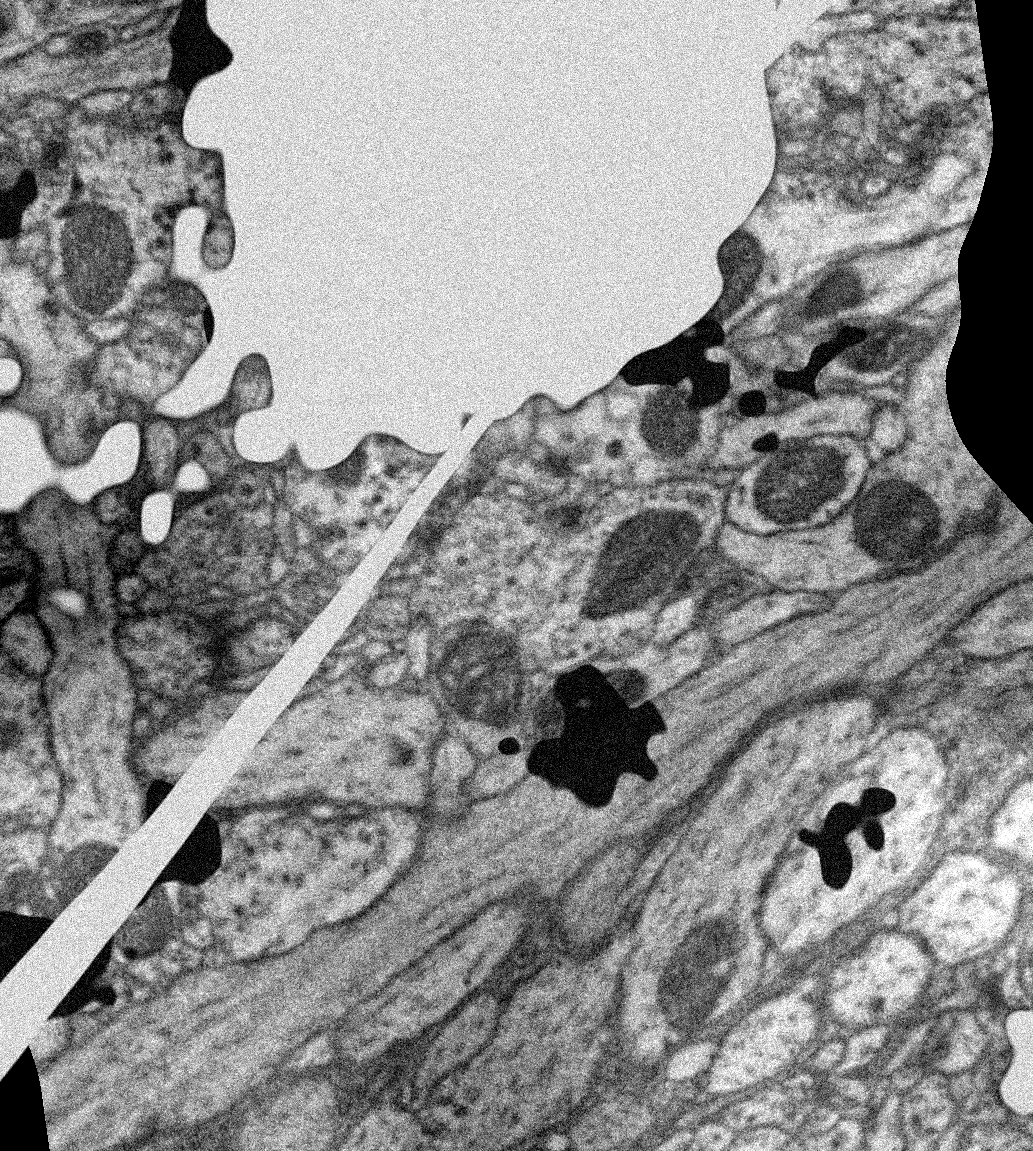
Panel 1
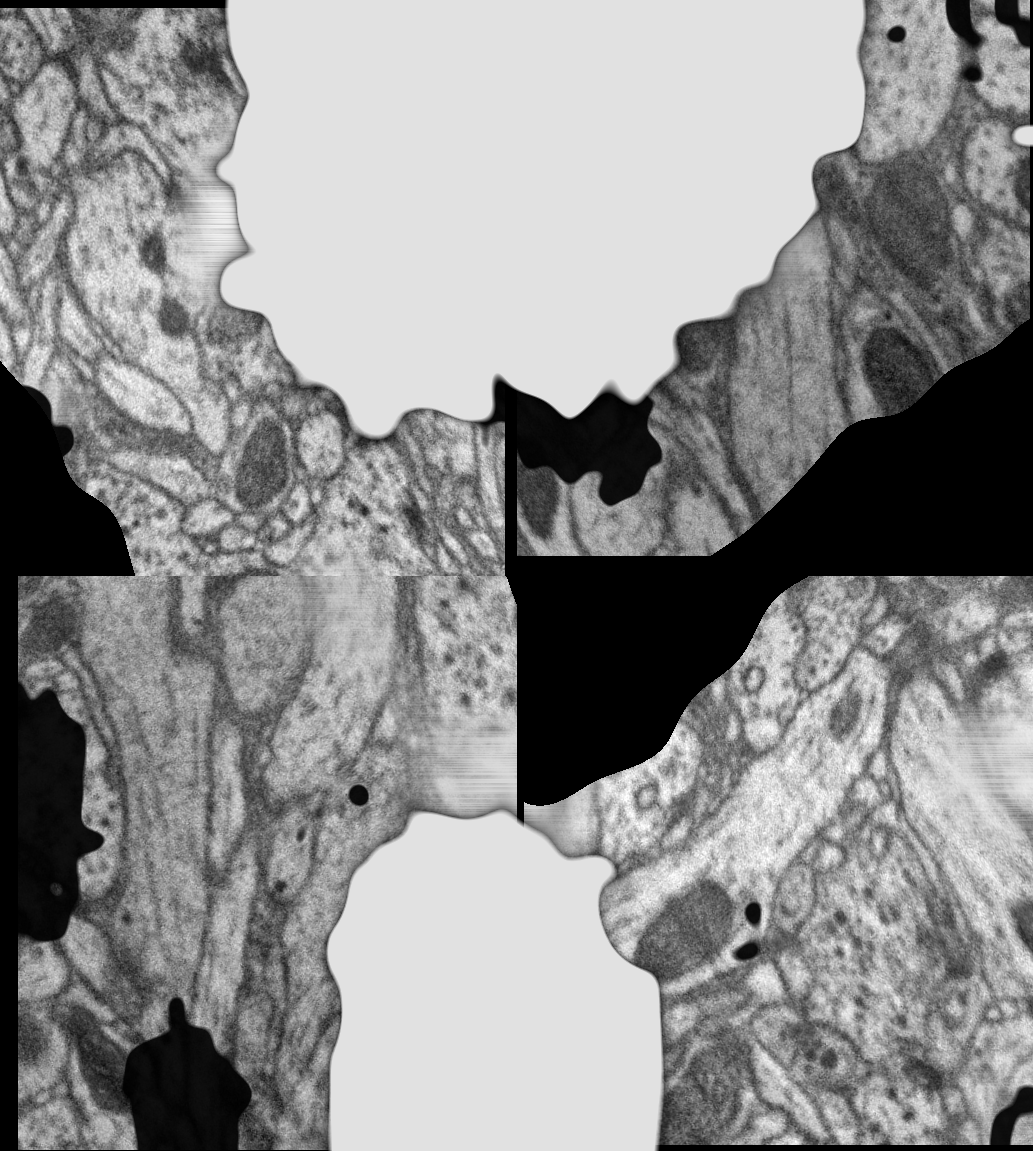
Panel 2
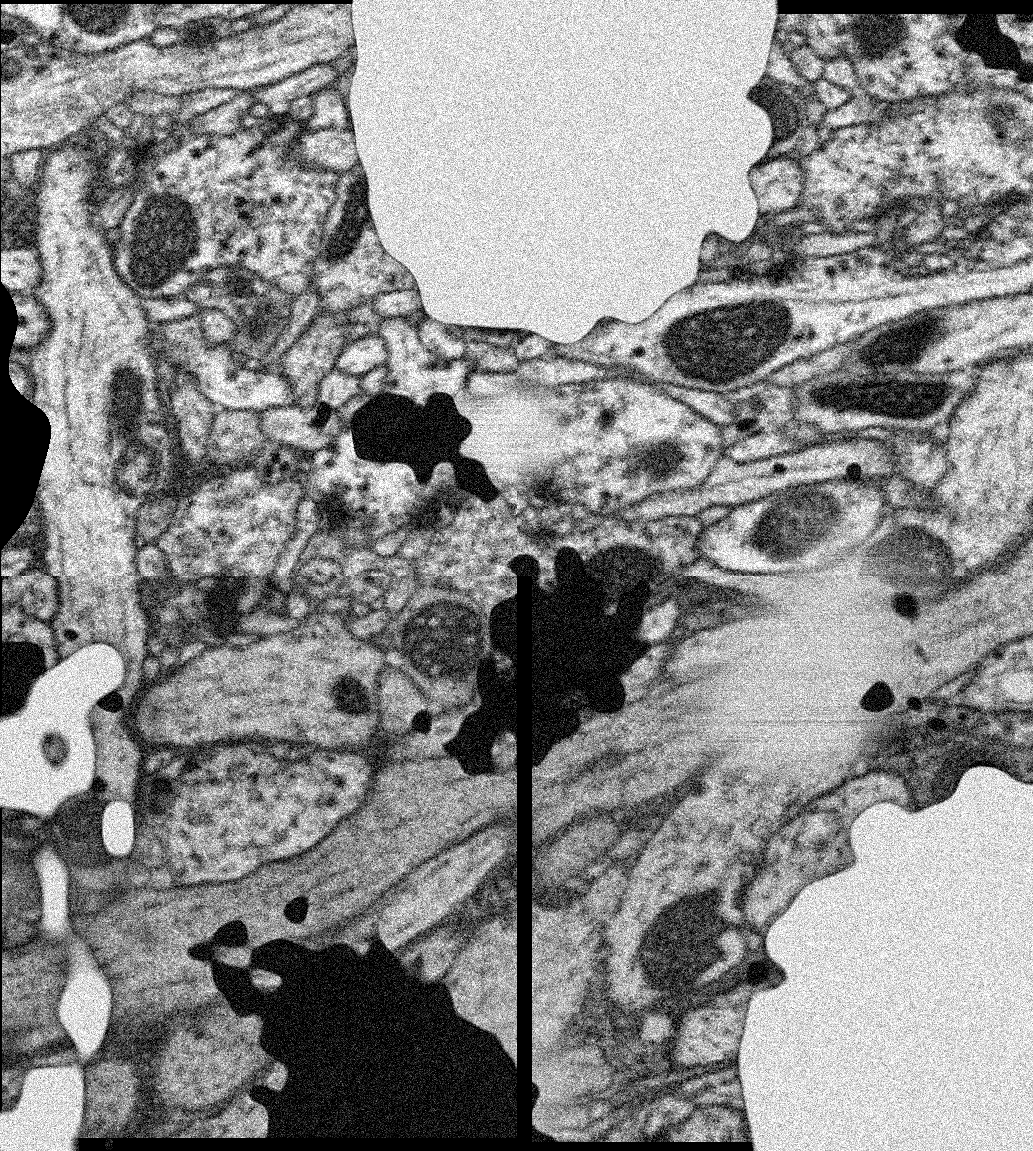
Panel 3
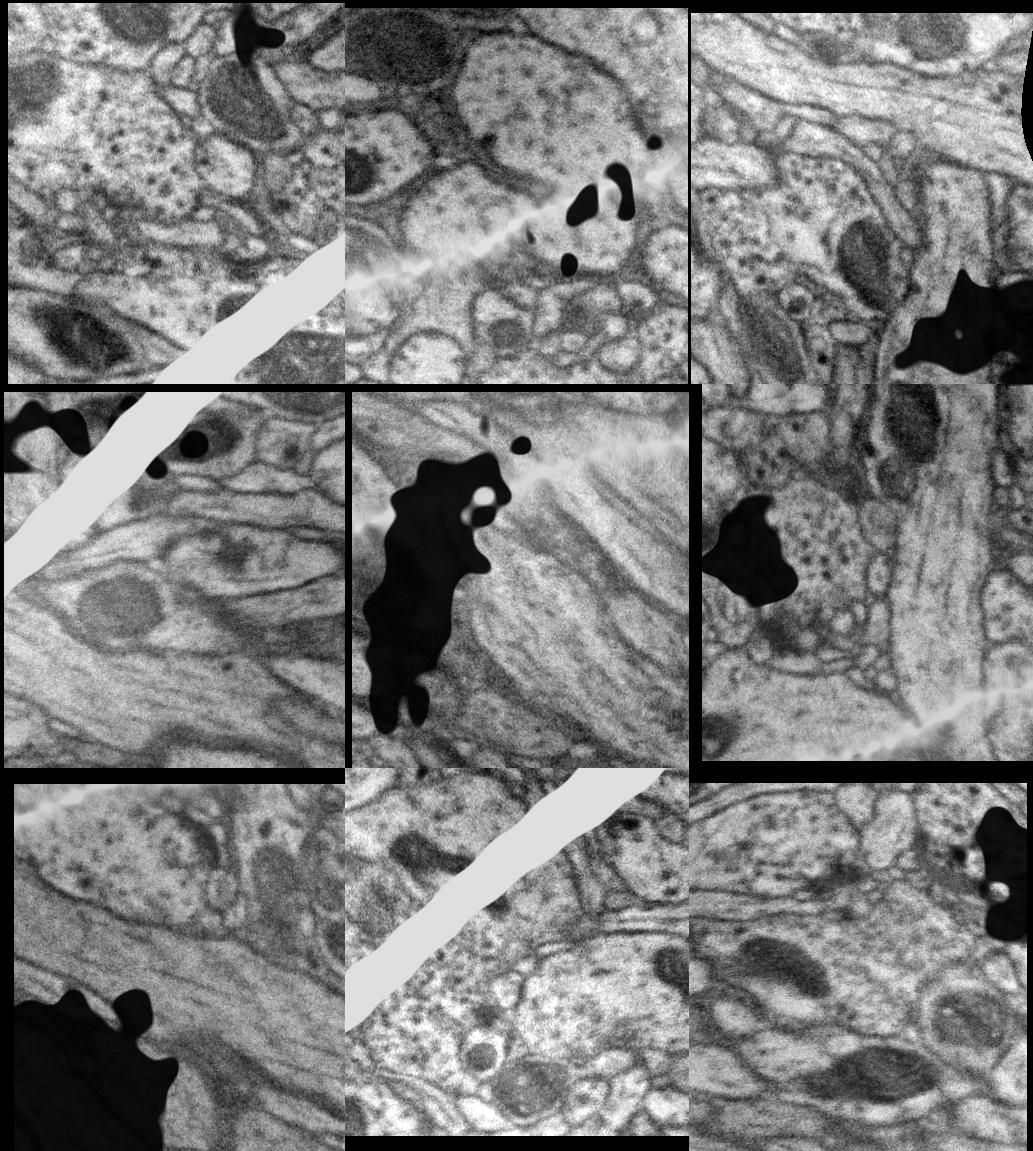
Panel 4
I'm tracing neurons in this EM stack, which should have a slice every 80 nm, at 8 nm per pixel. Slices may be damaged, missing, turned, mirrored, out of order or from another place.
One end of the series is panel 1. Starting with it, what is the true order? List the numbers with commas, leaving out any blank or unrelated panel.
1, 3, 4, 2

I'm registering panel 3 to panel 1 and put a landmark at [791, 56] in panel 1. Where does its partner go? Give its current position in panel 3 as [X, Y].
[850, 142]

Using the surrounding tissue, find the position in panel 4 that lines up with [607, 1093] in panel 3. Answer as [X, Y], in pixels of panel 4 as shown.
[457, 736]

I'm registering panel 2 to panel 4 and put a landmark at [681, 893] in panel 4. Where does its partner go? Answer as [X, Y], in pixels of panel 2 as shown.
[53, 78]

